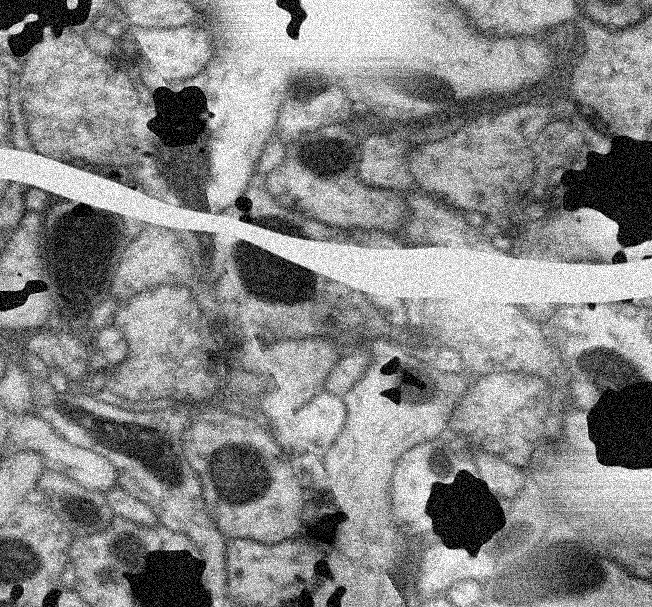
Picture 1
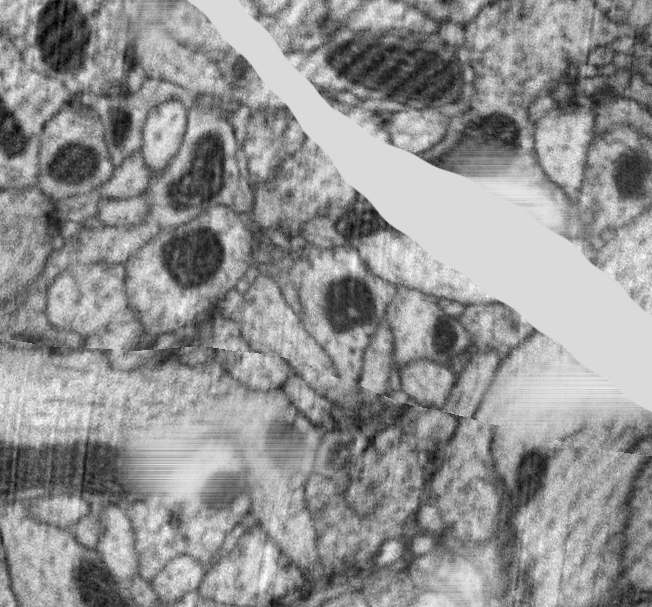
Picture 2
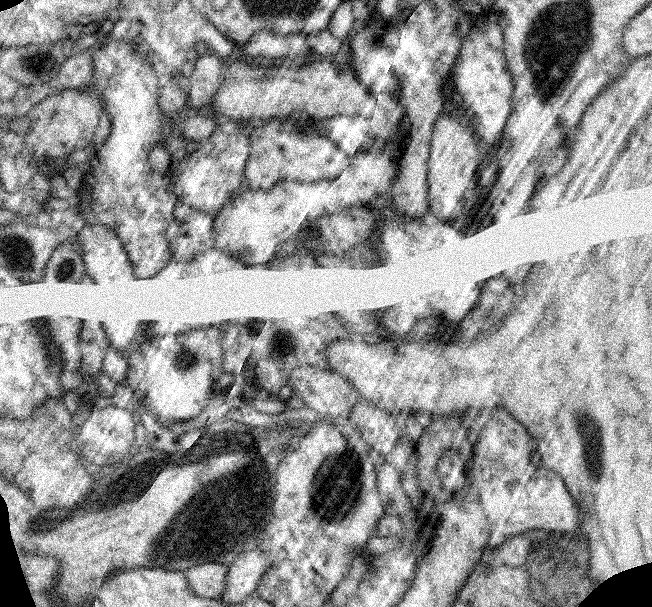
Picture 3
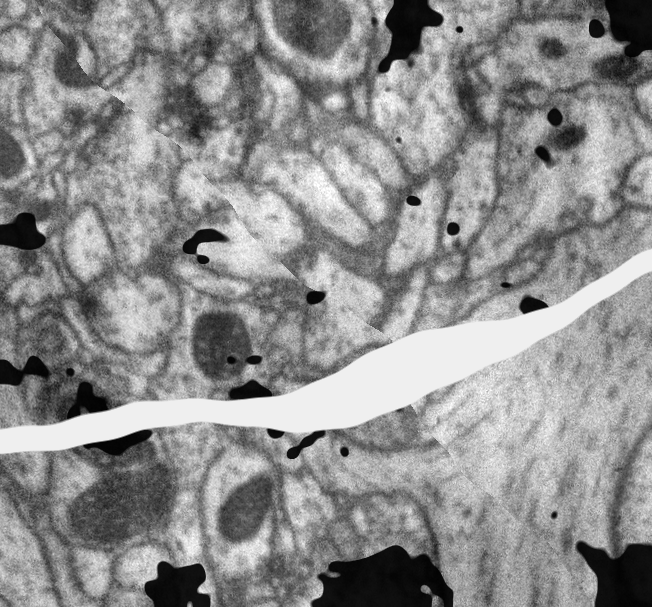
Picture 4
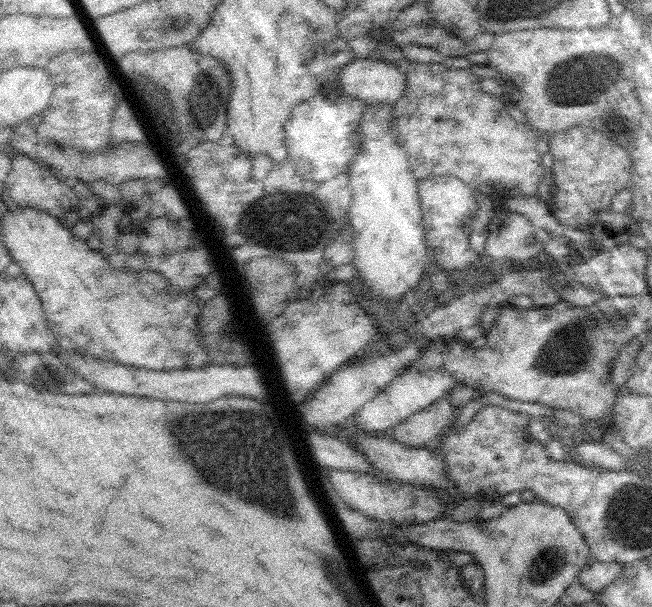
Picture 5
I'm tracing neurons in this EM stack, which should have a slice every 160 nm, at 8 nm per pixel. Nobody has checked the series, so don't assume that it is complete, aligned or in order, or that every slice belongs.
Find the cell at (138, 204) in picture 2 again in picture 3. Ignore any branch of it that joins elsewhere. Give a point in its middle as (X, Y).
(210, 265)

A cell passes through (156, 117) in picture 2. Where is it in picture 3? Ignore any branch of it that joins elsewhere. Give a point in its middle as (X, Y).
(107, 263)

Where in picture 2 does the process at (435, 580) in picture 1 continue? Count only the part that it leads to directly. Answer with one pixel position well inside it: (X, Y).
(115, 546)

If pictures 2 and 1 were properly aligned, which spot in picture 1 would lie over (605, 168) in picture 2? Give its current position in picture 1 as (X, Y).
(212, 15)

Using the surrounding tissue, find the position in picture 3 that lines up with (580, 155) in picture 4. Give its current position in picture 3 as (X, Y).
(592, 30)

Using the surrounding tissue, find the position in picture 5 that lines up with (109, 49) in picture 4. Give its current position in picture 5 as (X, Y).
(571, 140)

